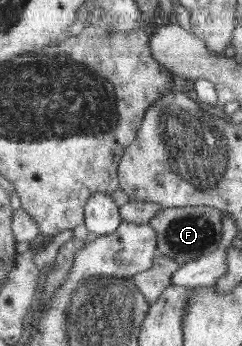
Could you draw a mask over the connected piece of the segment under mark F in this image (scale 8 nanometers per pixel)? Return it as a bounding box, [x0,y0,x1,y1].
[147,206,221,263]

